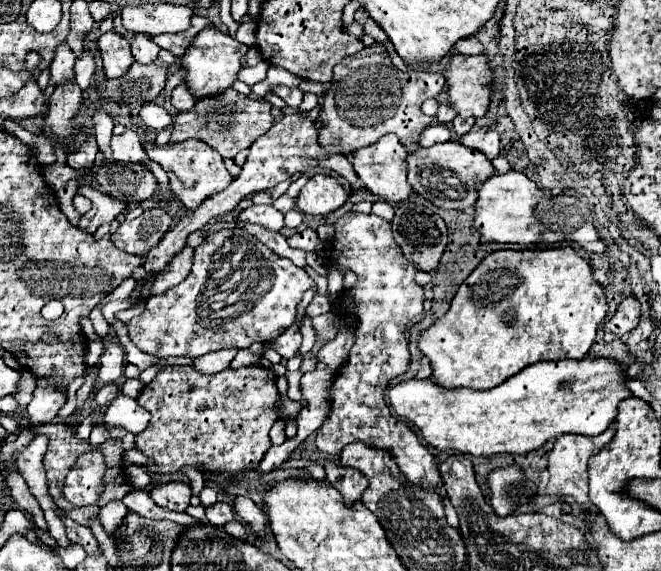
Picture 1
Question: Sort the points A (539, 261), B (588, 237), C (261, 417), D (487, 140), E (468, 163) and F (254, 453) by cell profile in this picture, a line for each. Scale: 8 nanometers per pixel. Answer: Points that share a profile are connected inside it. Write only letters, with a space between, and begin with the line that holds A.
A
B
C F
D
E

